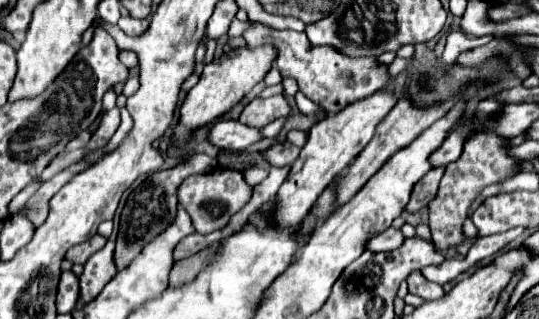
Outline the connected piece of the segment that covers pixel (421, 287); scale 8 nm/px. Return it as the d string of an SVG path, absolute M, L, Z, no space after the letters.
M412 271L412 273L408 275L406 283L408 283L410 293L420 295L420 297L424 297L426 301L434 301L434 299L440 299L440 297L444 295L442 285L438 285L438 283L432 283L432 281L424 279L424 275L422 275L420 271Z

